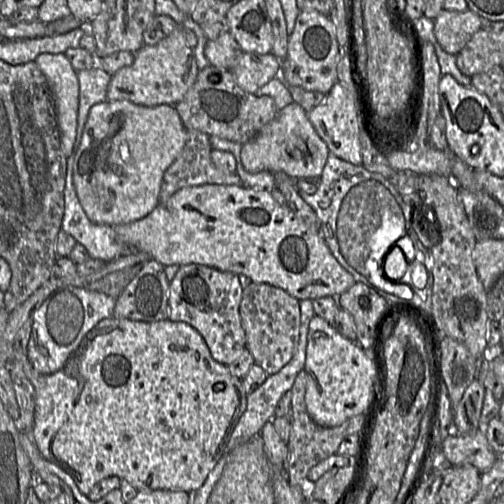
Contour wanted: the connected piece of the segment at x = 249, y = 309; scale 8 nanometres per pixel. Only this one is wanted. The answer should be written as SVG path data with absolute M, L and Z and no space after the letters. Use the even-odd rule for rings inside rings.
M252 282L244 286L239 313L246 336L246 349L252 354L254 363L268 375L277 373L291 360L297 348L301 317L300 301L281 288Z

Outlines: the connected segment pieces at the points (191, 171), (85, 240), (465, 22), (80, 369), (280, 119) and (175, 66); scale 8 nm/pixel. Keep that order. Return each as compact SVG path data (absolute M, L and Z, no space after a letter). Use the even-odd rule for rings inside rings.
M187 130L187 140L182 151L164 172L159 203L165 203L176 191L187 186L243 186L236 172L228 173L214 166L210 158L213 148L209 137L197 130Z
M74 152L67 157L65 208L61 230L82 244L91 258L110 262L130 250L118 241L114 226L96 224L87 217L73 183L73 159Z
M443 9L434 19L433 33L445 52L456 55L479 29L480 17L471 10L456 12Z
M112 316L106 319L101 320L82 340L77 349L71 354L68 358L65 365L58 371L52 374L42 374L34 369L32 363L28 358L28 352L26 358L23 360L23 370L26 377L30 380L33 385L35 391L35 409L34 409L34 421L31 428L31 435L34 439L34 442L42 455L42 457L60 468L62 468L65 472L67 472L75 481L76 485L80 489L80 491L84 495L88 495L93 487L100 482L101 480L109 477L109 476L118 476L120 479L127 480L136 490L138 491L154 491L154 490L181 490L185 492L196 492L203 483L205 482L208 474L217 464L219 459L226 454L227 444L229 438L239 420L243 412L245 411L247 404L247 394L244 390L242 379L239 379L233 376L229 370L228 366L221 364L213 359L211 353L202 338L202 336L189 324L185 322L179 321L171 321L171 320L160 320L155 322L143 322L143 321L134 321L126 318L118 318L116 316Z
M292 102L278 110L270 122L242 145L240 161L249 173L283 172L294 179L307 177L319 179L328 154L328 147L316 133L307 117L307 112L300 105Z
M178 25L157 44L142 45L134 54L133 63L112 75L107 100L127 100L147 107L160 104L175 105L192 86L198 71L193 49L187 45L184 30Z

